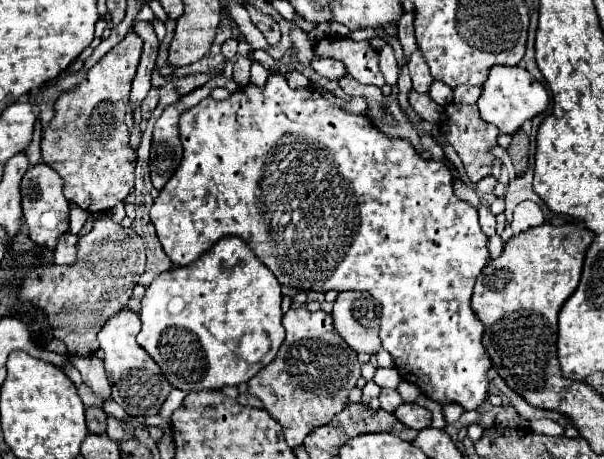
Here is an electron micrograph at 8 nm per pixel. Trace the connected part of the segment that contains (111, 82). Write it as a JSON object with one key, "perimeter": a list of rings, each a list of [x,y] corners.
{"perimeter":[[[129,31],[75,89],[55,101],[55,115],[41,139],[43,163],[53,167],[65,181],[65,197],[85,211],[101,213],[121,203],[135,185],[137,153],[129,145],[125,109],[129,103],[131,83],[139,65],[143,41]]]}

